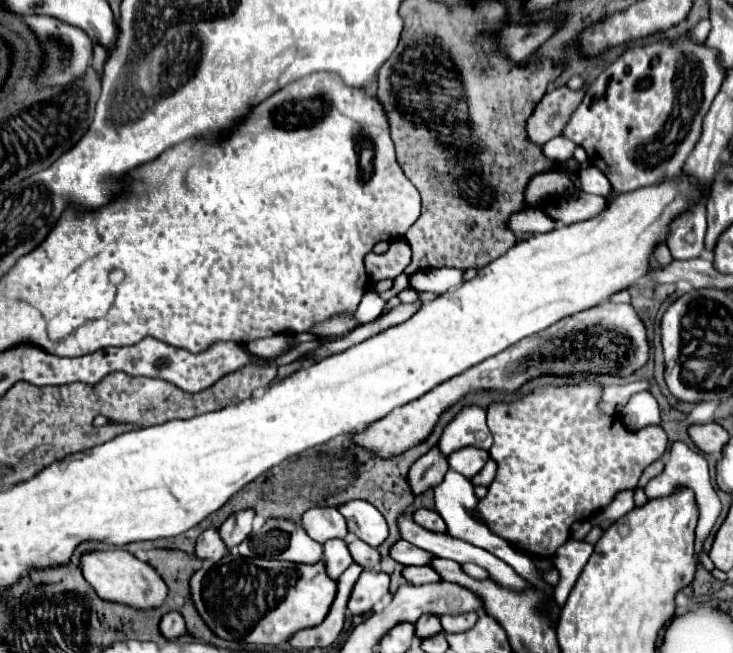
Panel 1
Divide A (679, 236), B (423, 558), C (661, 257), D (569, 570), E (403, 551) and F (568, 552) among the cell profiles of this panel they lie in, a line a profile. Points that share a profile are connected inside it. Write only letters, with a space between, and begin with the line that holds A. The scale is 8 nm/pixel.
A
B E
C
D F

